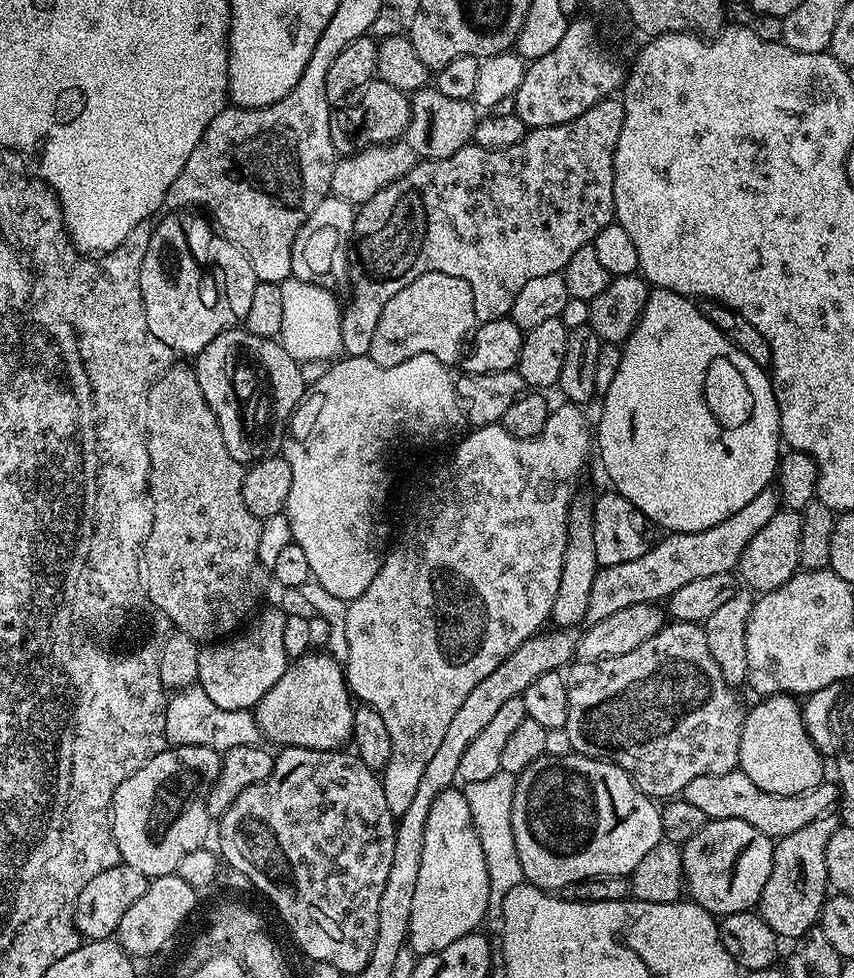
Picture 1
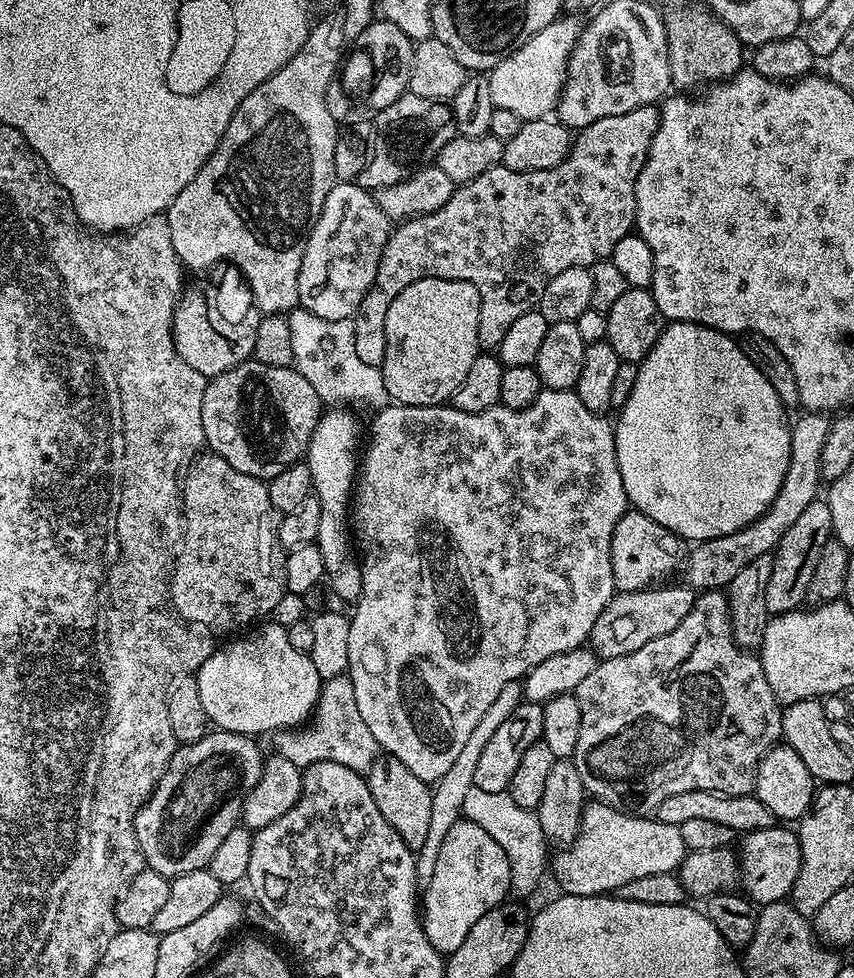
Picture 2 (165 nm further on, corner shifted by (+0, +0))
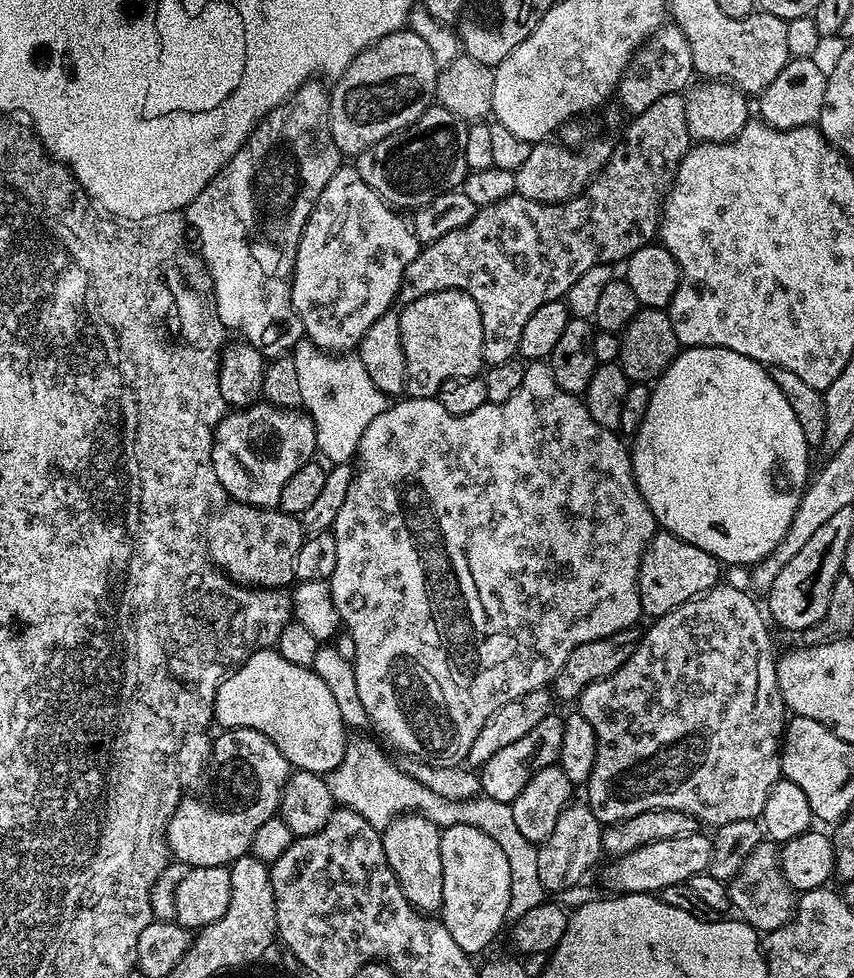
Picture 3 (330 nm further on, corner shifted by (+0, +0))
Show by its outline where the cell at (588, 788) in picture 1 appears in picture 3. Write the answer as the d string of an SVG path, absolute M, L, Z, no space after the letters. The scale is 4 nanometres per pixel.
M697 830L689 836L679 836L678 838L666 838L658 842L650 842L638 850L634 850L625 856L617 856L609 859L608 865L604 868L604 884L616 894L625 892L647 892L649 894L659 894L666 886L683 884L694 874L708 871L710 854L712 853L712 841L707 835L703 836L703 831Z

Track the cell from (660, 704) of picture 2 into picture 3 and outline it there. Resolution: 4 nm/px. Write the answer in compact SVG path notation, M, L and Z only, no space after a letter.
M721 582L708 592L703 592L696 599L678 606L664 616L657 616L652 624L641 635L634 654L614 670L606 678L586 686L578 701L578 710L594 726L596 753L594 754L594 770L586 785L588 808L598 818L601 826L617 824L626 818L634 818L634 814L646 814L646 810L655 808L678 808L682 814L690 814L701 825L719 826L726 822L742 822L763 817L766 798L780 774L780 745L786 727L786 709L784 699L778 690L776 677L777 653L772 653L772 636L768 633L769 621L765 613L752 601L753 593Z

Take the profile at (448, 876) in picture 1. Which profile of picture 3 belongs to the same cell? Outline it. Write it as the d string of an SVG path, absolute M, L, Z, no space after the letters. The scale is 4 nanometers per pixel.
M452 825L449 828L443 829L443 839L441 839L440 845L444 853L442 854L442 870L444 871L444 906L440 909L438 916L439 919L446 926L446 930L450 930L450 938L454 938L454 942L458 942L458 946L462 946L462 950L469 954L477 954L483 948L488 948L496 940L496 935L503 930L504 924L506 928L507 907L510 906L510 867L506 860L506 856L502 854L502 849L498 846L497 842L494 842L490 834L484 834L482 830L478 830L477 826L468 825Z

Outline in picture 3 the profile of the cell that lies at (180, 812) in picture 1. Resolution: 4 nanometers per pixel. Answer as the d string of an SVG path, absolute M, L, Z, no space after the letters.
M229 728L227 730L221 731L212 741L212 762L214 765L214 776L216 772L216 776L220 779L220 796L196 796L200 794L188 794L181 799L180 804L174 810L174 814L170 818L170 822L168 823L168 831L166 833L166 848L169 853L172 852L177 861L181 864L187 864L189 868L205 868L206 866L230 866L236 861L238 858L242 858L243 856L249 855L252 839L254 838L254 834L258 834L258 826L262 826L262 822L266 822L271 816L277 815L278 809L280 807L280 799L282 798L282 794L284 793L284 787L286 786L286 782L288 781L288 777L290 775L290 765L288 763L287 758L285 758L282 754L282 751L278 750L278 746L274 744L266 736L266 734L262 734L258 730L254 729L232 729Z

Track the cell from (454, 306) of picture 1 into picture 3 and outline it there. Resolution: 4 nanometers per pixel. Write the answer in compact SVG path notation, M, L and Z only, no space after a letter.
M438 290L434 294L426 294L426 298L418 298L399 309L398 323L402 354L406 358L404 387L409 397L435 397L440 391L442 382L454 378L481 375L482 369L485 367L482 314L478 302L474 302L474 298L470 298L470 294L466 294L462 290Z

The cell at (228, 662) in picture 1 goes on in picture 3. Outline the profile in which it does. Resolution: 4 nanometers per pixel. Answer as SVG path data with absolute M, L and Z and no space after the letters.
M255 649L248 660L232 675L227 675L216 690L213 719L220 728L254 729L268 738L299 771L326 776L333 772L345 757L348 727L343 722L337 701L324 680L312 668L297 666L282 658L276 649Z

